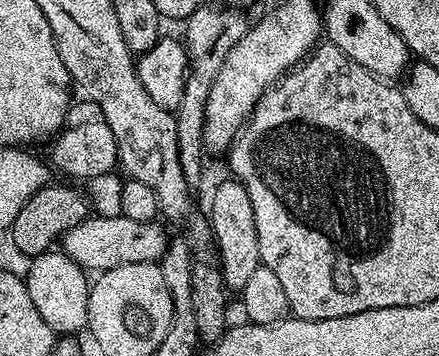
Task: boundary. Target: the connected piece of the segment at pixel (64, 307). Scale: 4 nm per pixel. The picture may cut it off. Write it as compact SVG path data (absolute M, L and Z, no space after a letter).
M50 250L32 257L28 261L29 269L23 272L27 286L27 294L31 294L31 302L35 302L35 310L39 310L43 322L51 326L54 334L77 334L89 322L89 290L90 277L86 269L80 268L64 250Z

